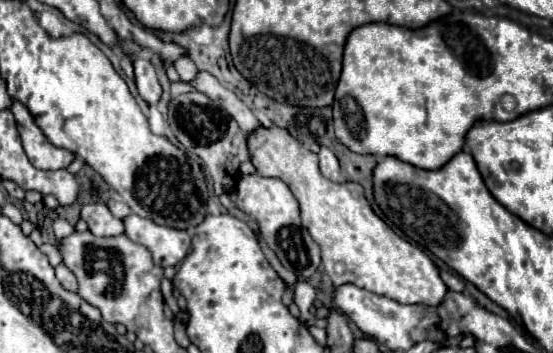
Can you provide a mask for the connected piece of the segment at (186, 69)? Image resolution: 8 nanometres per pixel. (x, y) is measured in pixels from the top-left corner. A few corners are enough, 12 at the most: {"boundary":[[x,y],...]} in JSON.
{"boundary":[[188,56],[177,59],[174,68],[181,81],[190,82],[198,69]]}

